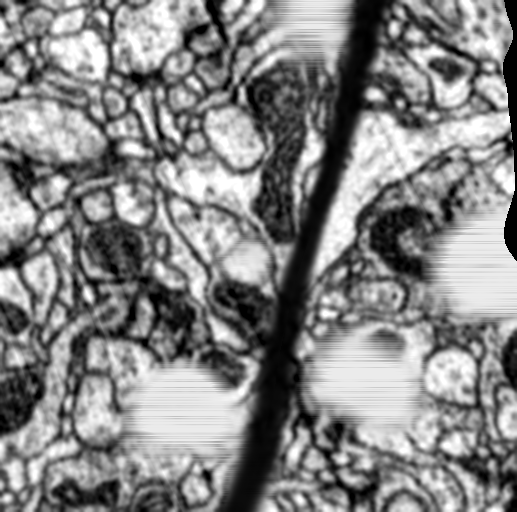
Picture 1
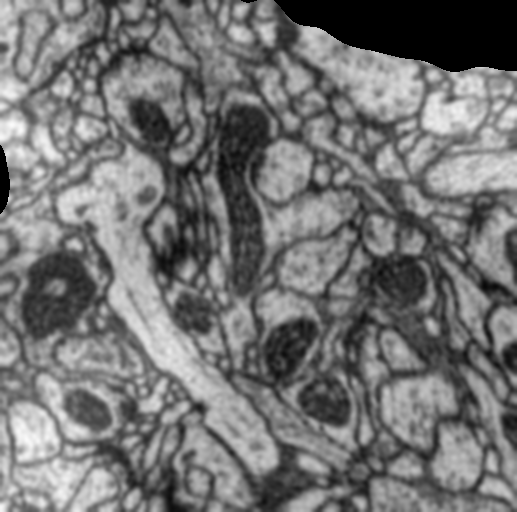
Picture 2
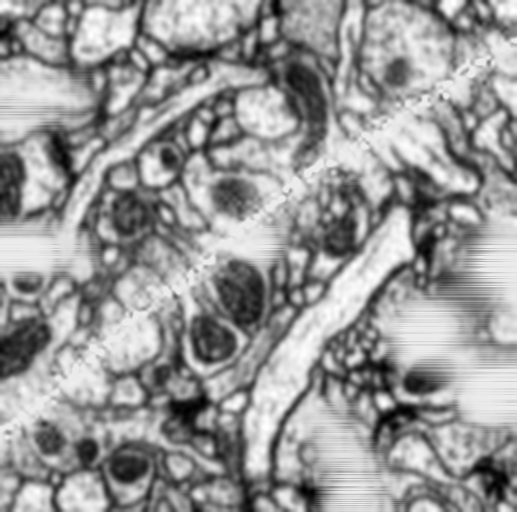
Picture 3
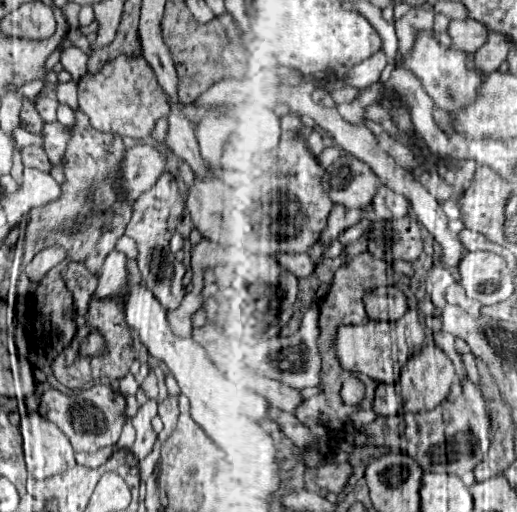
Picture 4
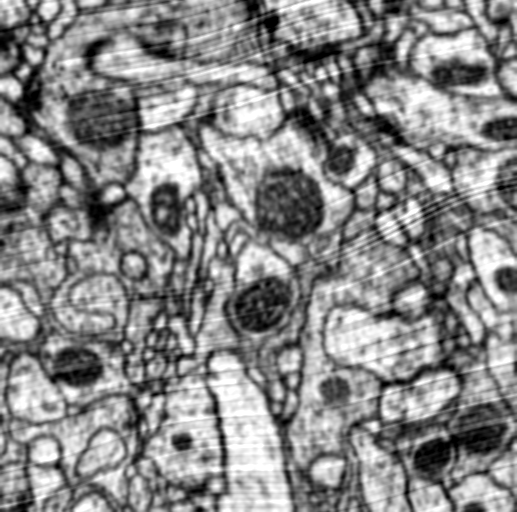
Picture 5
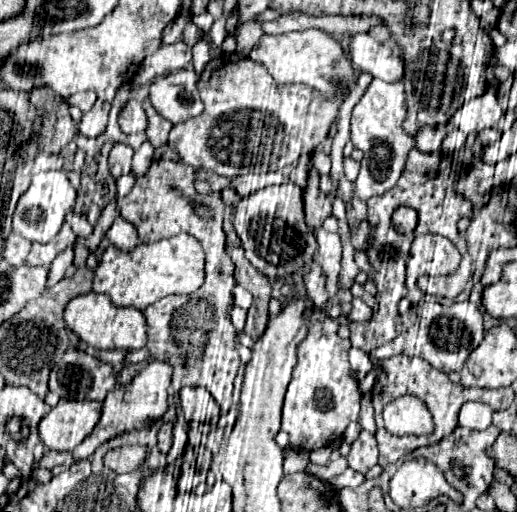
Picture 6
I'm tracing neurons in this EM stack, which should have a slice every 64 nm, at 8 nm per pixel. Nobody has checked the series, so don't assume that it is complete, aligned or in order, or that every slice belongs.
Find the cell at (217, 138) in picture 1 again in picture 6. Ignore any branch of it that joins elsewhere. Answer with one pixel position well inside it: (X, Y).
(311, 58)

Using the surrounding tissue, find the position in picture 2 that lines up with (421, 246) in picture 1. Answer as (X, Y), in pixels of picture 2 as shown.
(44, 293)

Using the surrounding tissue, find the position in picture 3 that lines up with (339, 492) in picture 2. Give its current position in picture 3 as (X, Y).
(203, 430)

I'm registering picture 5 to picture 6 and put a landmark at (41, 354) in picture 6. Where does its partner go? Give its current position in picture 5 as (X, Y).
(466, 435)

